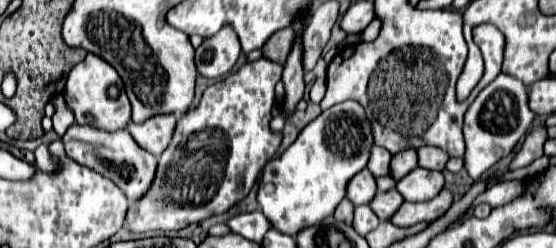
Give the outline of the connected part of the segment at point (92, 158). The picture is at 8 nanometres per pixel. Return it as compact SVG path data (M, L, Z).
M73 124L65 136L61 138L65 144L65 154L75 160L81 166L93 168L101 172L103 176L117 180L119 178L119 188L125 192L129 202L141 200L145 192L149 190L149 184L153 184L153 174L157 172L157 158L149 152L145 152L131 136L127 130L119 132L101 132L91 126L79 126Z

